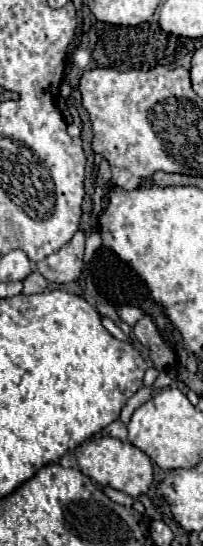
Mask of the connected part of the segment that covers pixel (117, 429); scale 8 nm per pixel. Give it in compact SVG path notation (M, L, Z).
M119 419L115 420L113 423L108 425L104 429L104 431L107 435L111 437L118 438L121 441L129 442L127 439L127 435L128 435L127 426L124 423L121 423Z

